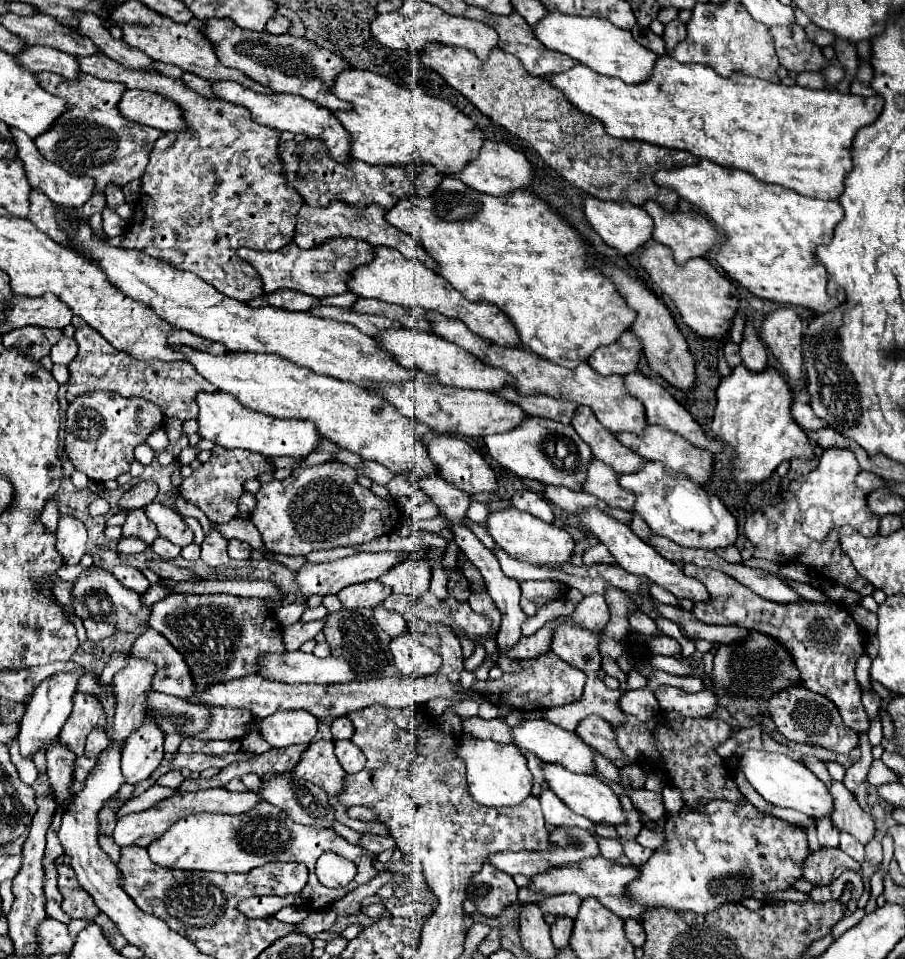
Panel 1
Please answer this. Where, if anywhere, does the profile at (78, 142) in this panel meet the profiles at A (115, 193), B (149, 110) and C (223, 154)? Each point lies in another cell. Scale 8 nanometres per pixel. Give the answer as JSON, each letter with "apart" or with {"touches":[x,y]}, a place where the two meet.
{"A":{"touches":[106,187]},"B":{"touches":[134,120]},"C":{"touches":[104,79]}}

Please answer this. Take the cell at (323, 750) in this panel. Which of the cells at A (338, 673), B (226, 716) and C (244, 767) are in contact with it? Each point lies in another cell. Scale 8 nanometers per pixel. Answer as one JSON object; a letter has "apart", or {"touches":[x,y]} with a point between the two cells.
{"A":"apart","B":"apart","C":{"touches":[300,759]}}

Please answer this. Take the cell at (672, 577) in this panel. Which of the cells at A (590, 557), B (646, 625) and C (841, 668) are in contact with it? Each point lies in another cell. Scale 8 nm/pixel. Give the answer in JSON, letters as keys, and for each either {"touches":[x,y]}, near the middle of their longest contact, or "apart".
{"A":{"touches":[610,552]},"B":"apart","C":{"touches":[702,584]}}

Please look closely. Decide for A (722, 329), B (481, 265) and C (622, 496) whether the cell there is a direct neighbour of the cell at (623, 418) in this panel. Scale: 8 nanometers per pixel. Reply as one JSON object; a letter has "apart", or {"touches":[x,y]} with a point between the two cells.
{"A":"apart","B":{"touches":[550,360]},"C":"apart"}

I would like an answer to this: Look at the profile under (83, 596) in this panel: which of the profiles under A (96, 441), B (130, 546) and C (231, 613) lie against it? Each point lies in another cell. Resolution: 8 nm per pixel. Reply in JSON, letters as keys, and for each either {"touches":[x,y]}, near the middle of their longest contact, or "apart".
{"A":"apart","B":"apart","C":{"touches":[150,615]}}

